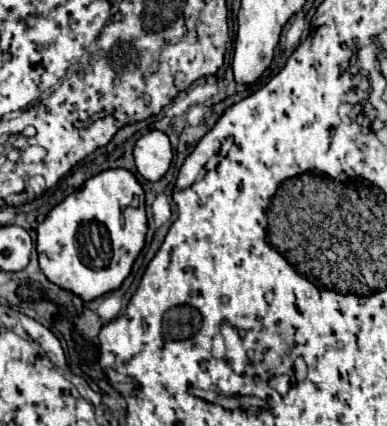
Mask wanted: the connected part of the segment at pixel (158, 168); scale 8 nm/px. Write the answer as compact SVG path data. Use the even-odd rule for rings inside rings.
M149 131L135 143L133 155L137 171L147 181L159 181L171 165L173 149L169 137L163 131Z

